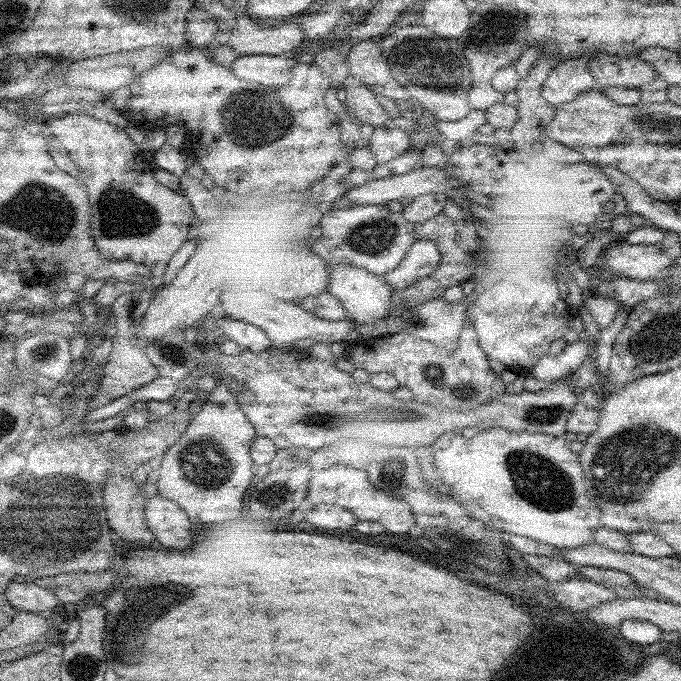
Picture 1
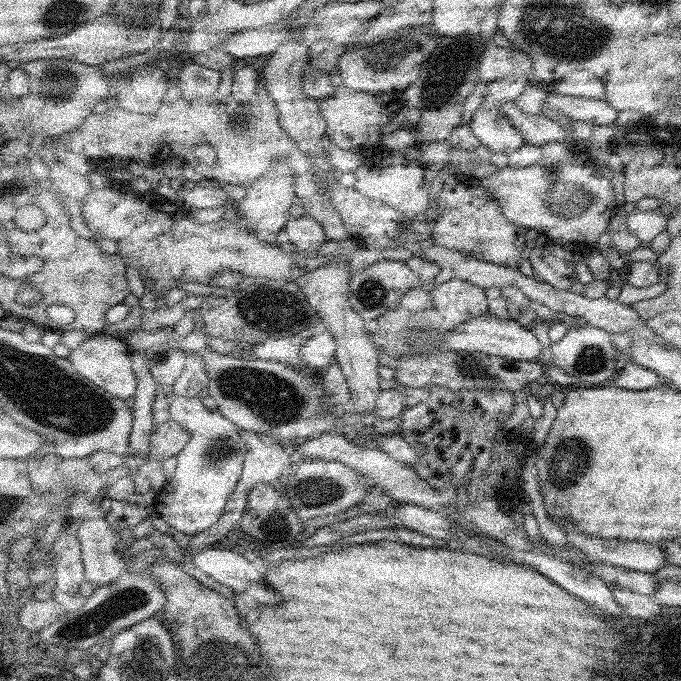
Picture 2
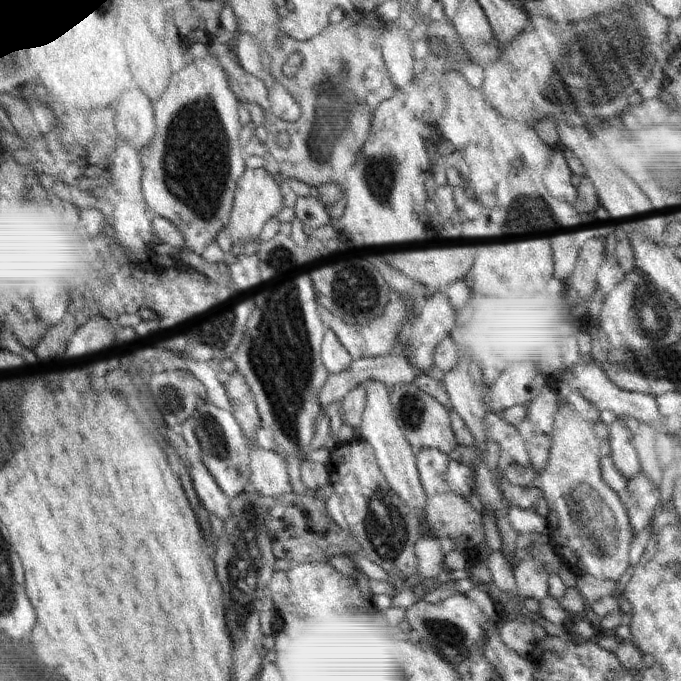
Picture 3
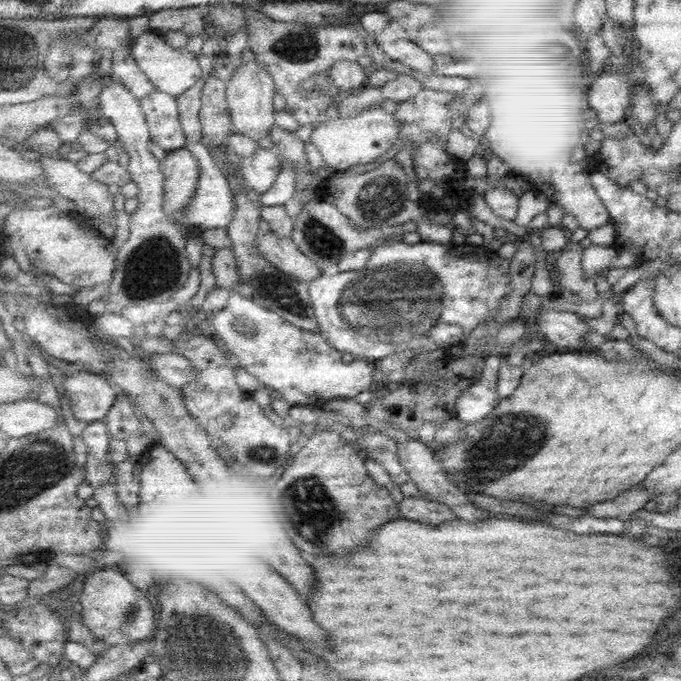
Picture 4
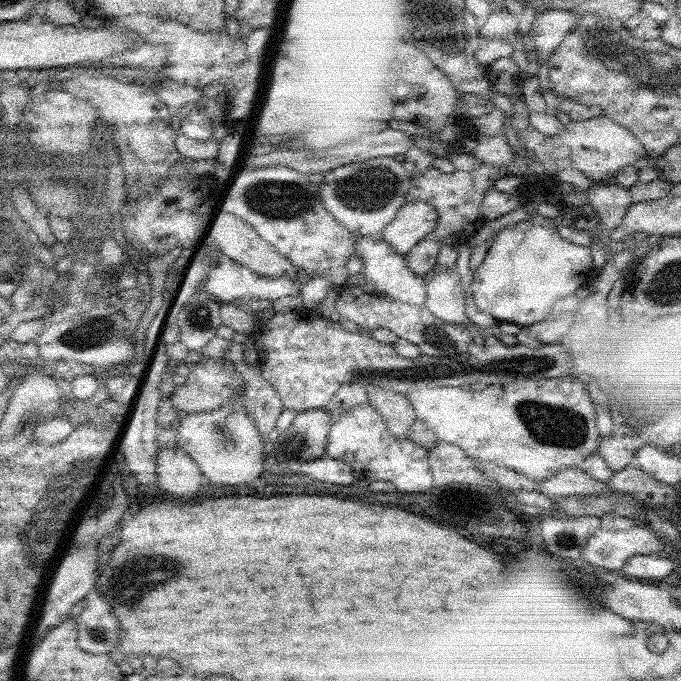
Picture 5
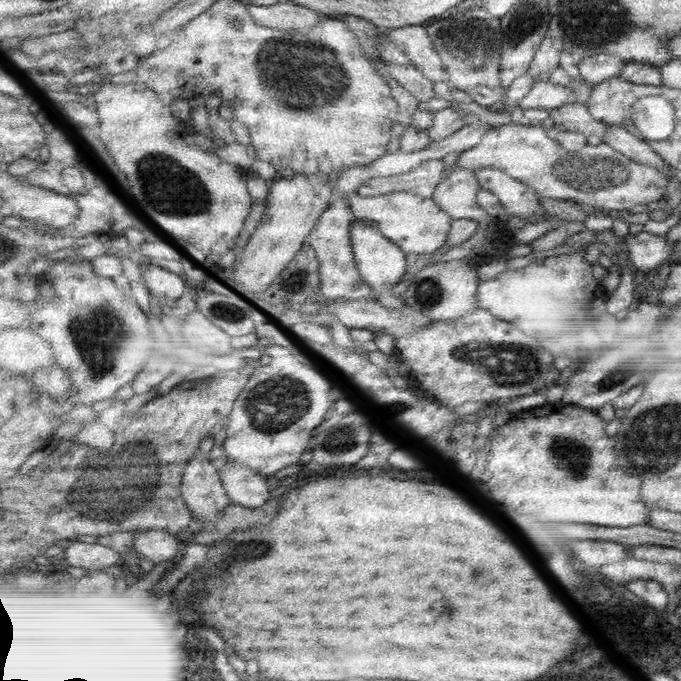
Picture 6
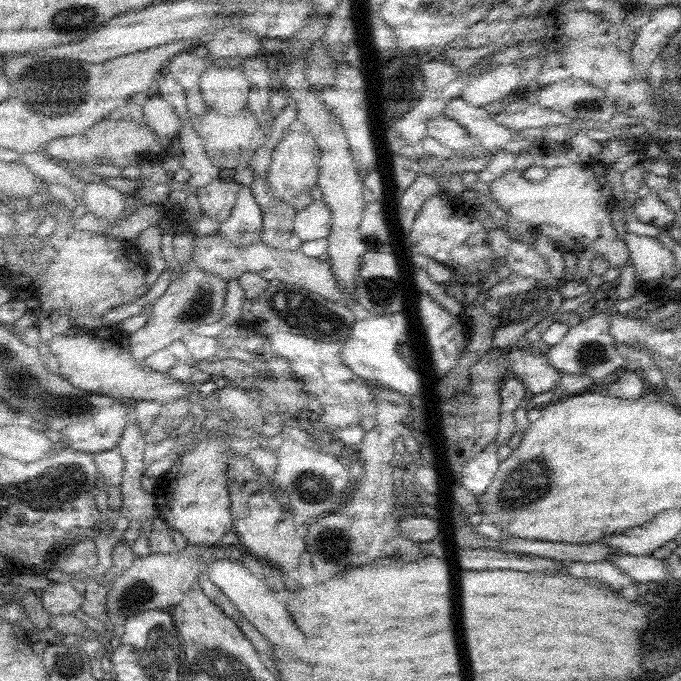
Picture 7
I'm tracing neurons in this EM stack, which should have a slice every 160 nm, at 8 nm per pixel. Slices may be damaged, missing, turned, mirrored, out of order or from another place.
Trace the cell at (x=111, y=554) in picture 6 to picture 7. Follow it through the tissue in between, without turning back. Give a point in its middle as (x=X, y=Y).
(x=61, y=599)

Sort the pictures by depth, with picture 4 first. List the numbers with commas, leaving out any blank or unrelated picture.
4, 7, 2, 3, 6, 1, 5

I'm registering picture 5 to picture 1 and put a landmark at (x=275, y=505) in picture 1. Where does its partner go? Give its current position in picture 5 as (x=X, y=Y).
(x=294, y=467)

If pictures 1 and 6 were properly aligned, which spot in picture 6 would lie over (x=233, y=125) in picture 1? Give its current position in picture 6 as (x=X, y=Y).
(x=274, y=78)

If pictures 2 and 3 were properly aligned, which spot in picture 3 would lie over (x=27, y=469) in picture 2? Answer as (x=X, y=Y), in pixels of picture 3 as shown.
(x=117, y=173)

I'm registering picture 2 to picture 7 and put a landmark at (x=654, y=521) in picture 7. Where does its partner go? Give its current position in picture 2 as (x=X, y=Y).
(x=669, y=531)

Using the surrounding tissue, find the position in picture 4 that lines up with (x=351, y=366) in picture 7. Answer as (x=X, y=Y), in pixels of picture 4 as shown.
(x=303, y=332)

